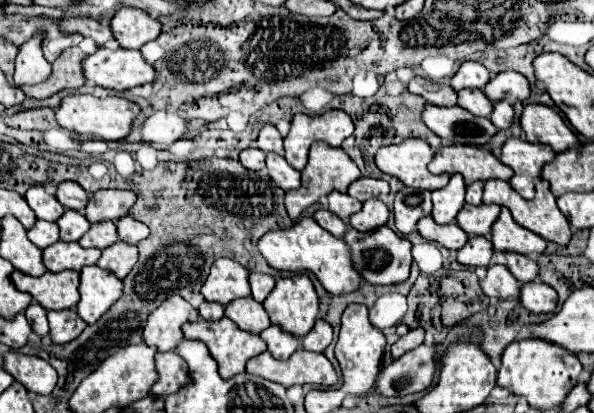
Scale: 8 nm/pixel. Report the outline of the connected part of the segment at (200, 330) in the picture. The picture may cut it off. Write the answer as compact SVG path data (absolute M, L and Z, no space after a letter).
M223 316L221 320L213 322L213 320L197 320L197 322L187 322L183 324L183 332L185 332L185 338L189 340L201 340L207 344L211 356L217 360L219 364L219 374L221 378L229 378L229 376L235 376L239 372L245 370L245 362L261 352L267 350L267 344L265 340L259 336L259 334L253 334L253 332L247 332L247 330L241 330L233 320L229 320L227 316Z

